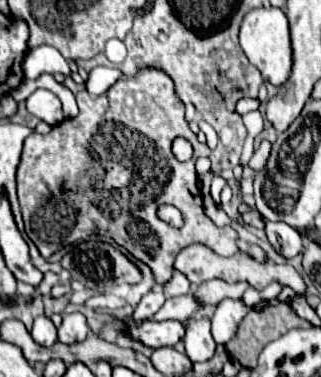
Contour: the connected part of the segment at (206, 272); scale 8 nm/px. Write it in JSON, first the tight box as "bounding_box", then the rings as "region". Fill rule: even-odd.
{"bounding_box":[175,244,305,296],"region":[[[193,244],[193,246],[187,246],[185,250],[179,252],[177,260],[175,260],[175,270],[179,270],[181,274],[187,276],[187,280],[191,282],[193,288],[201,286],[203,282],[211,280],[211,278],[221,278],[229,284],[235,284],[235,282],[249,282],[253,288],[257,290],[263,290],[265,286],[269,286],[271,282],[281,282],[285,286],[291,286],[299,296],[305,292],[305,284],[299,276],[299,272],[291,266],[291,264],[273,264],[273,262],[259,262],[255,258],[251,258],[245,250],[239,250],[237,254],[233,254],[231,258],[223,258],[219,256],[217,252],[213,252],[211,248],[207,246],[201,246],[201,244]]]}

